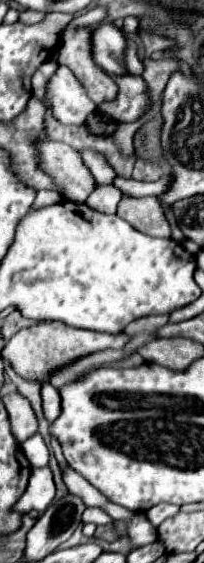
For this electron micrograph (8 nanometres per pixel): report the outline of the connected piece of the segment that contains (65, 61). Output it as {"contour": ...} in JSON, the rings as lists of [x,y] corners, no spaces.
{"contour":[[[68,27],[62,37],[58,63],[72,69],[94,103],[102,105],[104,101],[116,99],[118,85],[114,77],[100,69],[92,59],[92,27]]]}

